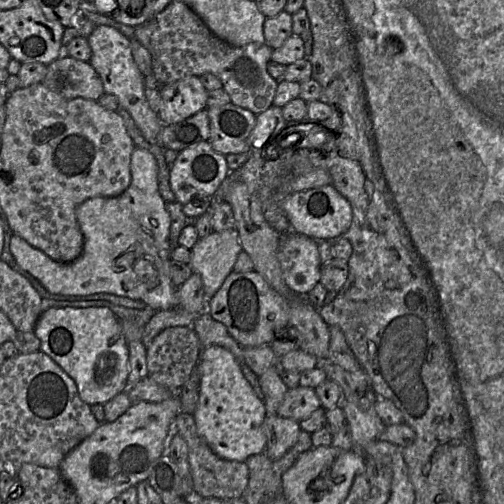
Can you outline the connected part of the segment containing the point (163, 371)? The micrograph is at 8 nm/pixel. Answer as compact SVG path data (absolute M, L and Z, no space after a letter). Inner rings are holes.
M192 326L168 327L146 349L148 377L169 389L181 389L197 366L202 347Z

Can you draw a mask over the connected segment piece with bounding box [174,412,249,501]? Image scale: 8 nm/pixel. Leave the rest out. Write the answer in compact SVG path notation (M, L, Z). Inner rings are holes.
M179 413L174 420L174 428L187 443L193 489L197 496L200 498L216 498L221 501L243 497L249 478L249 469L246 462L230 461L216 455L198 435L192 414Z

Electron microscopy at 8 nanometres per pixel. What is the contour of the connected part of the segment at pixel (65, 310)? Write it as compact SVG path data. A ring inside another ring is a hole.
M50 307L39 316L33 330L40 340L40 350L50 356L76 383L80 398L89 405L105 404L117 394L127 391L129 350L121 320L108 307Z

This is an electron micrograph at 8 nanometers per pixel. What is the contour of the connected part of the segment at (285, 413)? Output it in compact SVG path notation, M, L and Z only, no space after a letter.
M298 386L287 389L277 415L297 422L307 419L314 411L321 407L315 389Z

